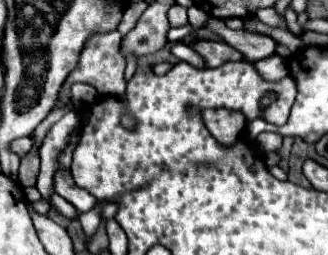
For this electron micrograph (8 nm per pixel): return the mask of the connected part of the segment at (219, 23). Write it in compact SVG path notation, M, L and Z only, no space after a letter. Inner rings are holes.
M210 17L206 29L216 33L218 37L222 37L230 47L238 49L242 53L244 61L250 61L250 63L272 55L274 47L276 47L276 43L270 37L258 35L258 33L250 33L250 31L242 31L242 29L240 31L232 31L232 29L226 27L226 23L222 19Z

